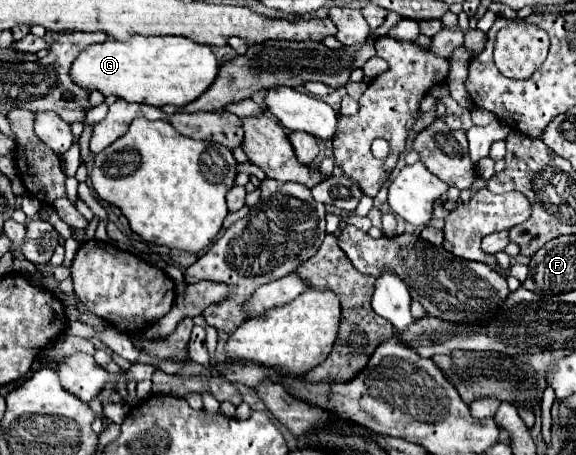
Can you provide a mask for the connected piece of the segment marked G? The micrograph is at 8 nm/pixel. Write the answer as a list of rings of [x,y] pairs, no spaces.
[[[132,36],[128,42],[106,40],[104,44],[86,48],[74,60],[70,76],[86,90],[100,90],[104,96],[116,94],[128,102],[144,102],[150,106],[164,106],[164,104],[184,106],[190,100],[196,100],[202,92],[206,92],[206,88],[214,82],[218,68],[220,68],[220,62],[208,44],[198,44],[184,36],[160,36],[160,38]]]

